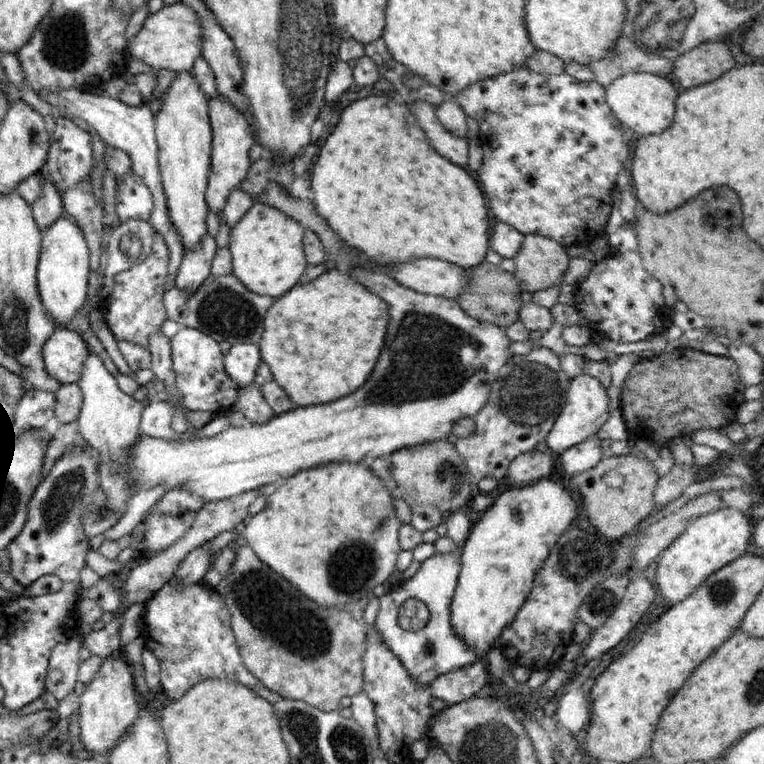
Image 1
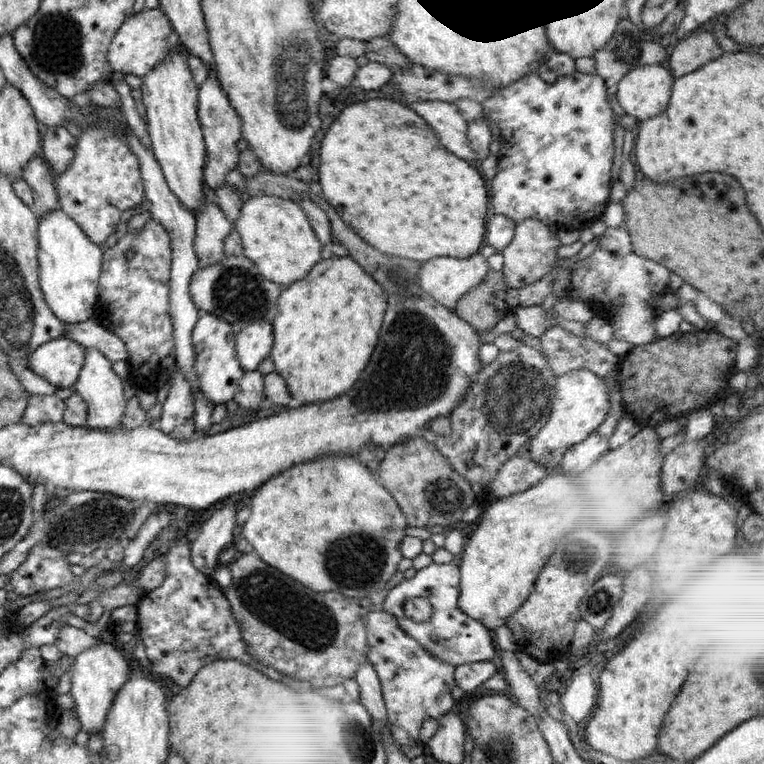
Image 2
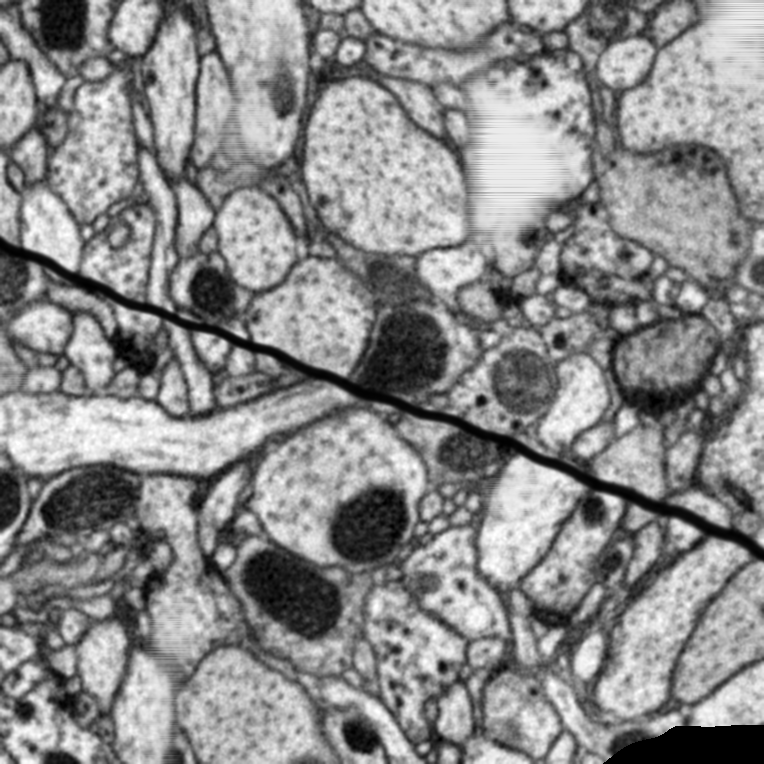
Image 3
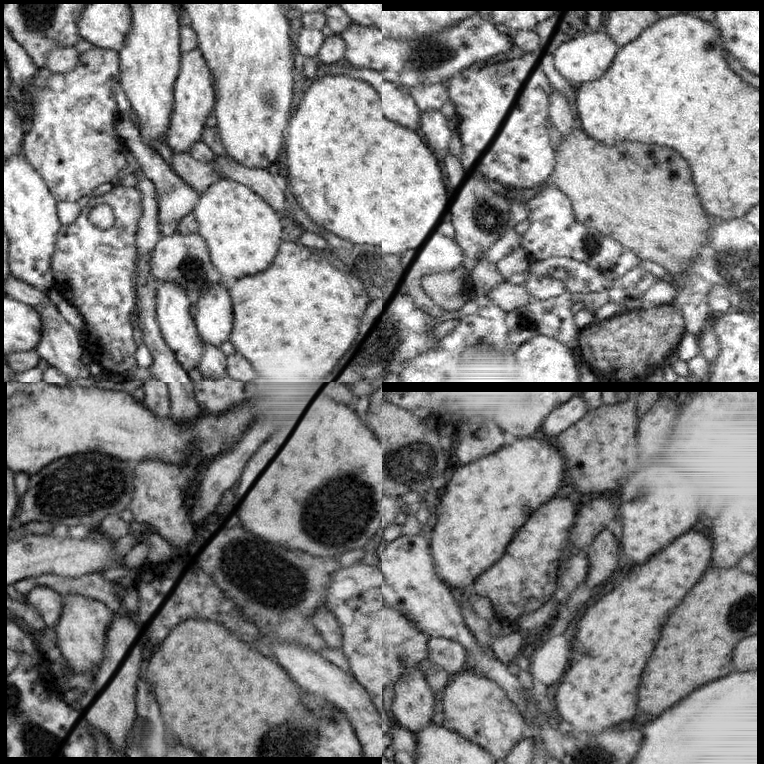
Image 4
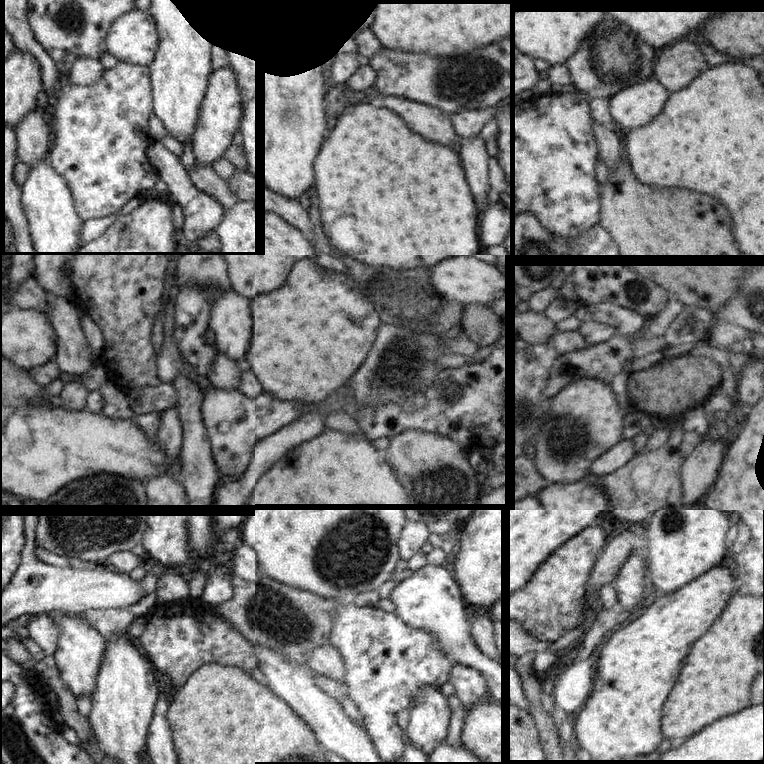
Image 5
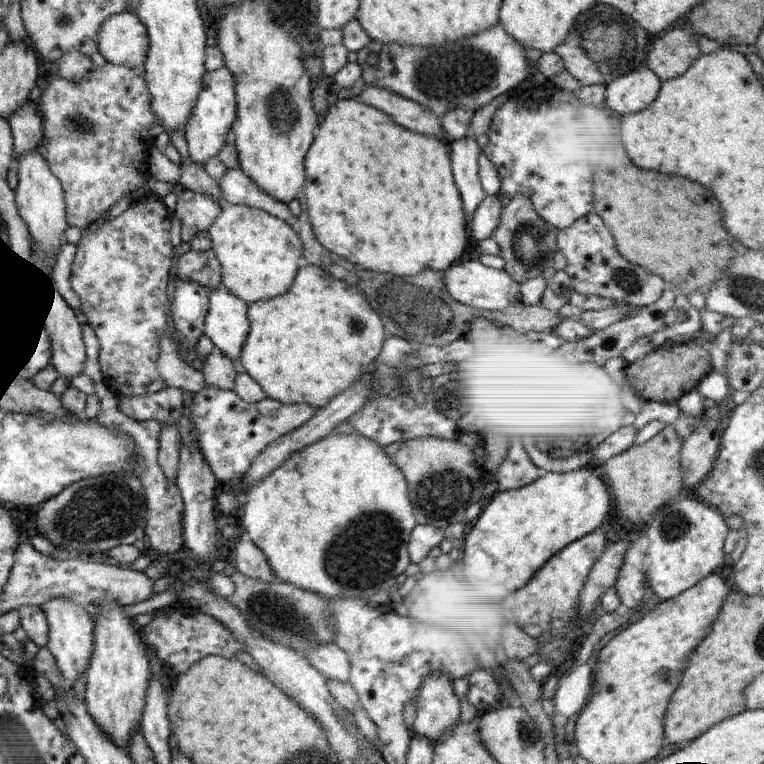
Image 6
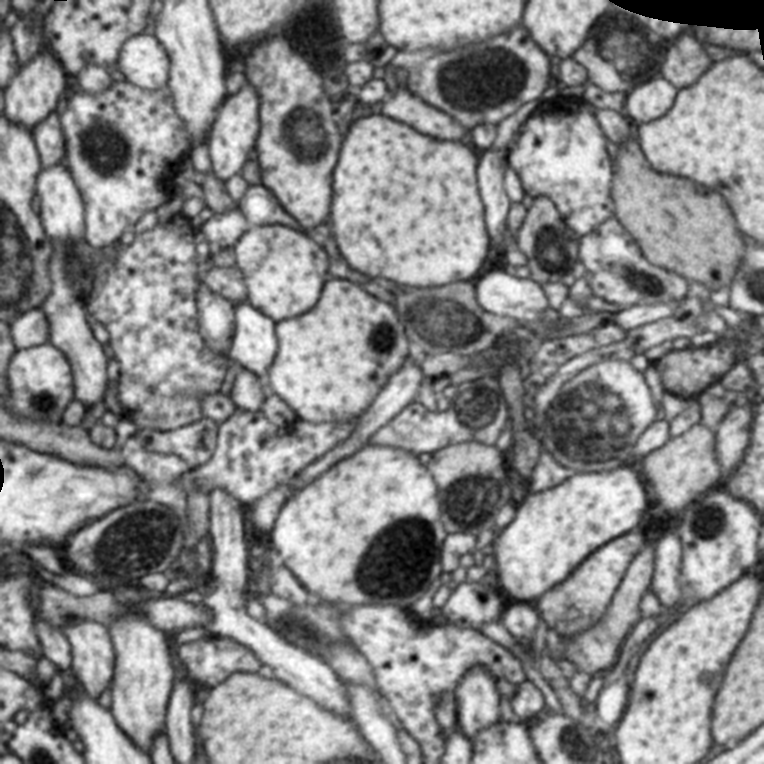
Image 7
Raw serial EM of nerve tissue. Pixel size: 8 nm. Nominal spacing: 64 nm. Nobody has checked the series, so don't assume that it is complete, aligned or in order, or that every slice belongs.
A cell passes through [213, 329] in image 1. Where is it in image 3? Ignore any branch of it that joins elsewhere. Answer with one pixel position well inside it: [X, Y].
[203, 284]

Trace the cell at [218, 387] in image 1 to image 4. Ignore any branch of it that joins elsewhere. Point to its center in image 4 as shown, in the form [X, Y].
[173, 308]

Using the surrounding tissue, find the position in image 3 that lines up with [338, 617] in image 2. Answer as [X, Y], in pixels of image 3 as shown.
[342, 597]

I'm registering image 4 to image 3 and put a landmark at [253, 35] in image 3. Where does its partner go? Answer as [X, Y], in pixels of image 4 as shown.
[237, 37]

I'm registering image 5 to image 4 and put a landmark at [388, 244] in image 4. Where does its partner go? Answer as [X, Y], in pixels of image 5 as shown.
[408, 256]

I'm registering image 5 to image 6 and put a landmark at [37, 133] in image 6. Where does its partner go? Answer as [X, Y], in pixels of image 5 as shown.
[41, 130]

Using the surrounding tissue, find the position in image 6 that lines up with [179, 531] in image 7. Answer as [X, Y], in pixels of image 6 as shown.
[151, 500]

